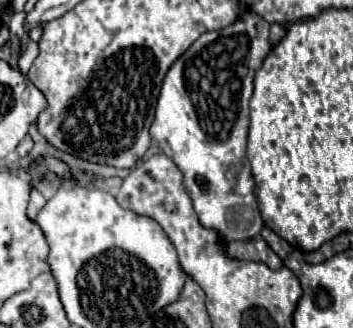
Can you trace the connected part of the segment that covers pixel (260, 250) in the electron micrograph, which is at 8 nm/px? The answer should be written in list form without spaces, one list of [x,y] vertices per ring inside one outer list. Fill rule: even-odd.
[[[255,239],[255,241],[229,241],[225,245],[225,253],[227,253],[229,259],[261,261],[261,263],[269,265],[271,269],[279,269],[283,265],[283,263],[279,263],[281,259],[271,251],[271,247],[263,239]]]

